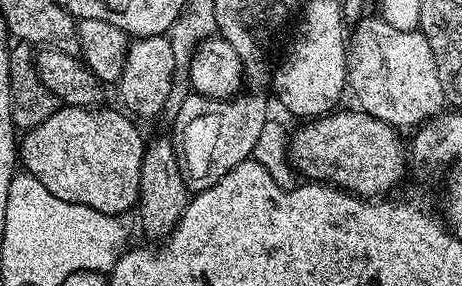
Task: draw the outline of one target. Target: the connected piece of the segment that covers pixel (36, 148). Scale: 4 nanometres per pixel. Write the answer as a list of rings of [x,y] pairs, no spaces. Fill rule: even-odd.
[[[58,107],[57,112],[47,118],[47,122],[39,122],[20,137],[19,164],[26,173],[37,178],[51,194],[55,194],[55,197],[65,202],[93,207],[105,215],[121,216],[128,213],[127,210],[132,204],[134,207],[138,203],[139,178],[147,140],[146,137],[141,137],[140,130],[132,124],[134,121],[124,111],[112,112],[111,109],[104,108],[94,110]]]

